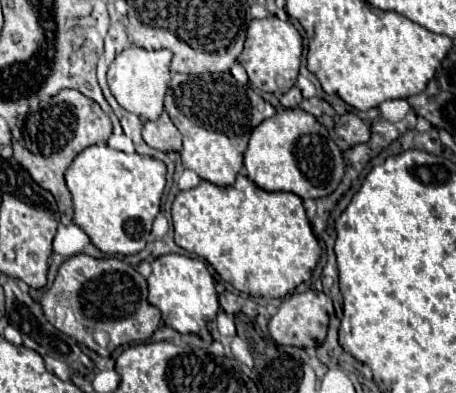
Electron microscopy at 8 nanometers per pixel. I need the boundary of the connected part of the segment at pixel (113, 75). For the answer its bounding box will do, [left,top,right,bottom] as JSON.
[108,45,170,121]

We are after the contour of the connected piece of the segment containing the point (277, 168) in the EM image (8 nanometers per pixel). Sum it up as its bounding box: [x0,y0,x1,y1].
[244,109,344,199]

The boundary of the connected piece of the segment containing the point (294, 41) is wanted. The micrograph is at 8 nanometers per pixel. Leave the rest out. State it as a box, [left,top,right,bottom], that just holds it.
[238,15,302,95]

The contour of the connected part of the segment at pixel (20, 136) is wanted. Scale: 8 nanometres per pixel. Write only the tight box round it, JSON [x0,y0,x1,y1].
[12,89,112,223]

